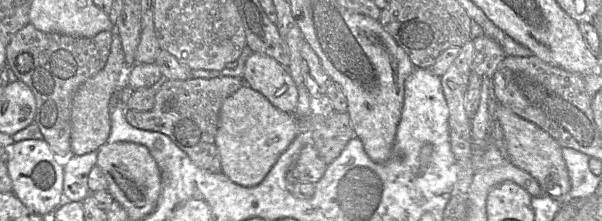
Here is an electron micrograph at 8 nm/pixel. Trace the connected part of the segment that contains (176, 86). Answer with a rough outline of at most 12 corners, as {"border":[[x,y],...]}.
{"border":[[238,77],[167,80],[135,128],[168,136],[197,167],[221,173],[215,143]]}

